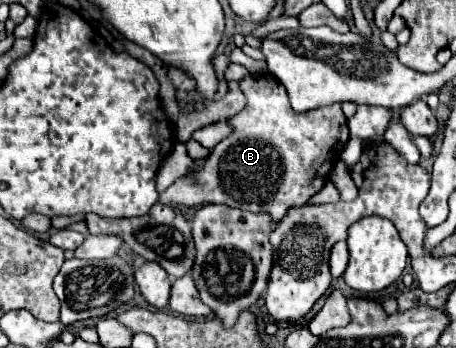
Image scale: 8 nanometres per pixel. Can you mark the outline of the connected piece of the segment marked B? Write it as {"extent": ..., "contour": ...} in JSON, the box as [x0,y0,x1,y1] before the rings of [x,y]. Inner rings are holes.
{"extent":[160,74,350,222],"contour":[[[250,74],[240,80],[240,90],[246,96],[246,108],[230,118],[232,134],[218,142],[210,156],[196,160],[190,174],[178,178],[168,190],[160,194],[160,202],[166,206],[200,206],[200,204],[226,204],[230,208],[248,210],[254,214],[270,214],[276,222],[286,214],[290,206],[306,204],[314,194],[318,194],[324,184],[326,176],[340,158],[350,134],[346,126],[346,118],[342,114],[340,104],[324,106],[318,110],[310,110],[306,114],[294,114],[290,110],[290,102],[286,98],[284,86],[270,74]]]}

